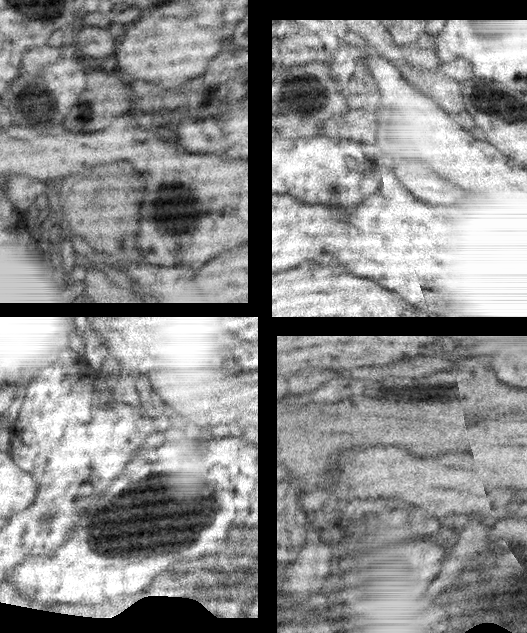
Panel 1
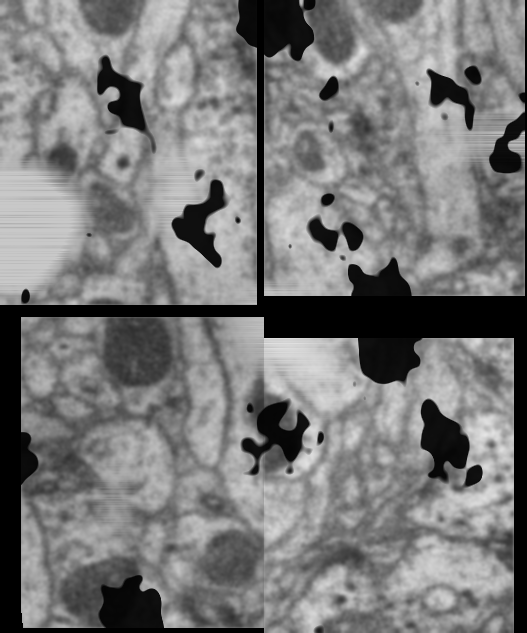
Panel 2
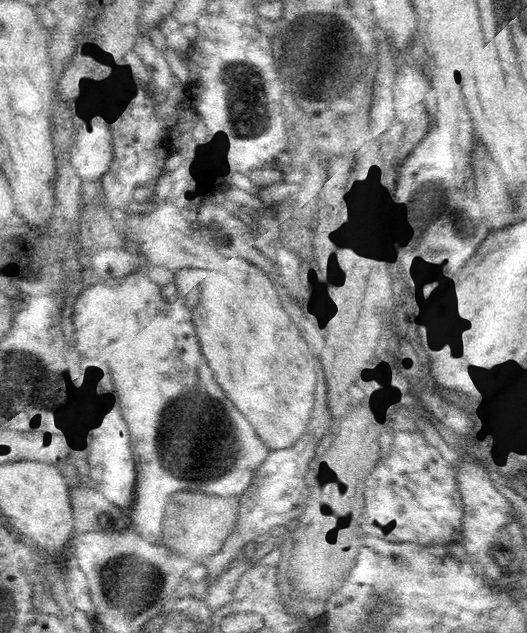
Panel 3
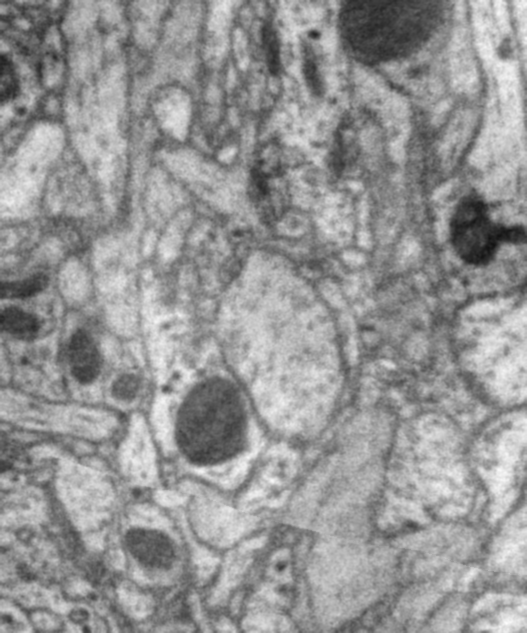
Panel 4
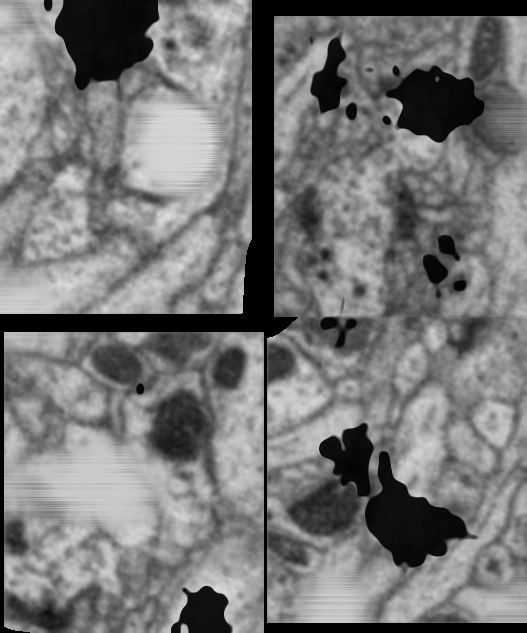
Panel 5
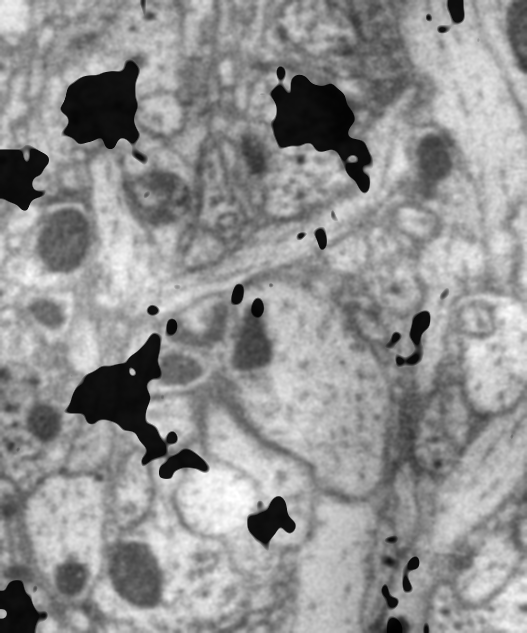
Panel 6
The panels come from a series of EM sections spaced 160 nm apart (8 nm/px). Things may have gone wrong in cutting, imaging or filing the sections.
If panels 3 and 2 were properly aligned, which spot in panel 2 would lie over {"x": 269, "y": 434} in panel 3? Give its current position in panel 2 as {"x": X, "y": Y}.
{"x": 332, "y": 428}

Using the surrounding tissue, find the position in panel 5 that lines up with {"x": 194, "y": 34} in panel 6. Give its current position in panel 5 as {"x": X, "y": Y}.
{"x": 293, "y": 78}

